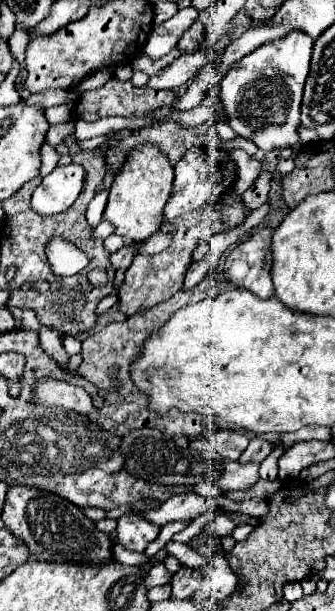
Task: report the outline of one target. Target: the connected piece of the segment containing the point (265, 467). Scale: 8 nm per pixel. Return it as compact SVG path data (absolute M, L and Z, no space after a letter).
M280 435L270 437L270 443L274 445L274 449L272 449L272 453L260 463L260 477L262 477L262 479L268 479L268 481L274 481L274 479L278 477L276 461L280 459L280 455L282 455L282 451L284 451L284 445L282 445L282 441L280 441Z

